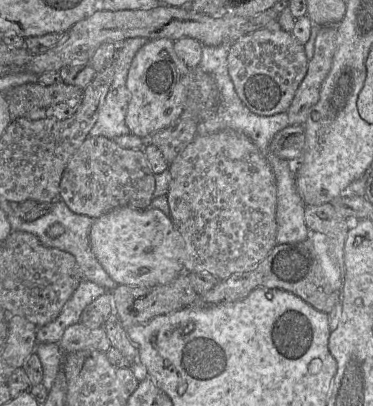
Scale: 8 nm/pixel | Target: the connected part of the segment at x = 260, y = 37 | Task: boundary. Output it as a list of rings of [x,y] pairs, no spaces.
[[[278,18],[236,40],[228,55],[229,74],[239,98],[252,112],[262,116],[288,110],[306,75],[308,63],[304,45],[291,32],[282,29]]]

